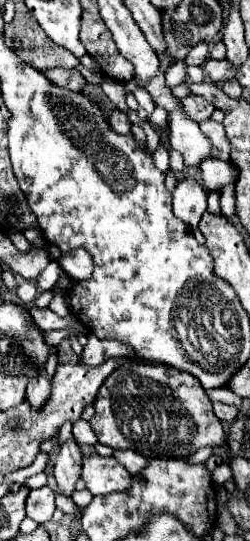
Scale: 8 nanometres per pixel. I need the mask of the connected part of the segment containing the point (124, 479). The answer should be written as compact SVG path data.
M85 457L83 481L93 495L109 495L115 491L127 491L131 485L131 473L115 457Z

